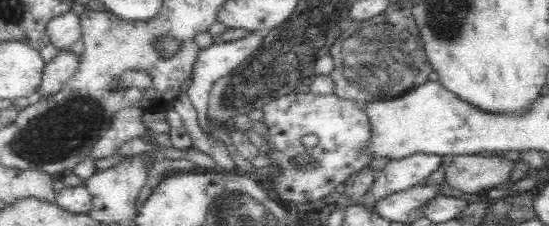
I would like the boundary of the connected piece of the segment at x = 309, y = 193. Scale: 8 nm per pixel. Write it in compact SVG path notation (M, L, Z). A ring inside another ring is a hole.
M302 83L289 94L281 95L279 98L273 99L263 108L263 122L269 127L270 135L268 136L271 150L269 156L275 160L274 164L281 167L281 172L273 175L271 182L273 188L277 192L277 196L281 200L287 200L292 203L310 203L315 200L317 203L323 196L327 196L329 192L334 192L335 186L345 182L353 173L360 171L371 160L369 155L365 155L365 144L367 138L371 138L371 127L369 127L367 115L361 109L362 103L343 100L335 94L327 96L319 96L309 92L308 84ZM305 134L315 134L318 143L313 148L306 148L301 145L301 136ZM299 155L311 155L311 163L305 167L296 164L296 158Z

